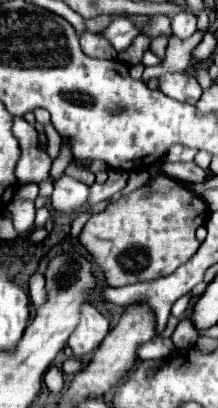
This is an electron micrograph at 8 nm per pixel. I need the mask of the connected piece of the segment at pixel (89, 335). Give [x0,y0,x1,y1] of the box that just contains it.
[68,304,108,358]

